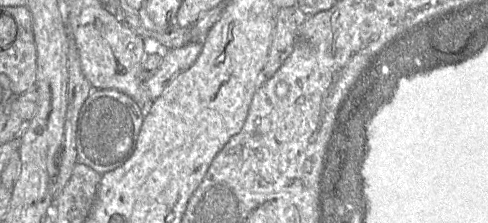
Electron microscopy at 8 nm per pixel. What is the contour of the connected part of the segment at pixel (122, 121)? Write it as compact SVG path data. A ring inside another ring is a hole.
M93 89L83 103L77 120L75 135L77 162L89 166L100 175L120 167L135 149L143 119L142 110L127 94L117 89Z

